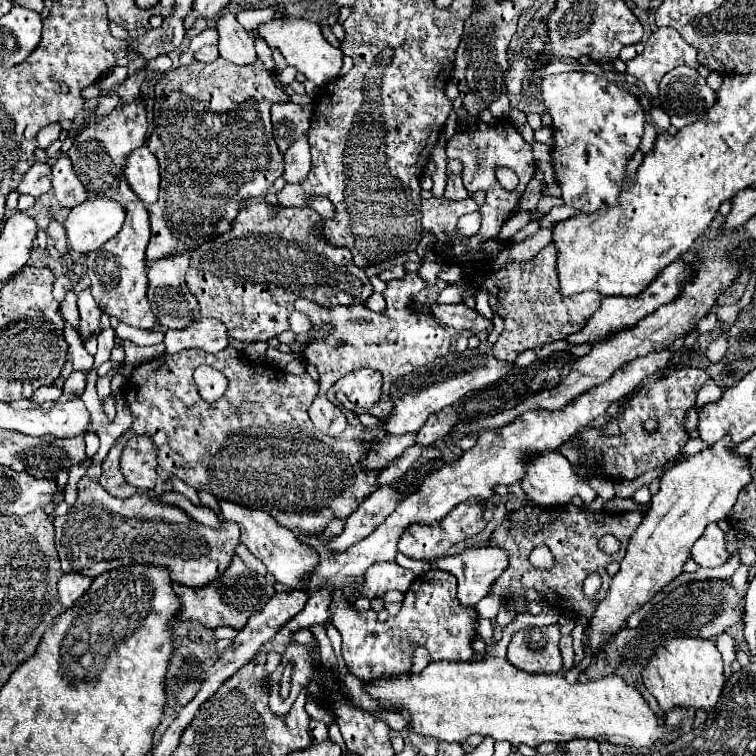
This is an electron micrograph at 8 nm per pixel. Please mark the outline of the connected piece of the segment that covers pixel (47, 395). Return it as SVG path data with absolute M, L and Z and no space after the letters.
M46 386L46 388L40 388L34 396L32 396L32 400L36 402L36 404L44 404L44 402L50 402L50 400L58 400L62 396L62 388L58 388L58 386Z

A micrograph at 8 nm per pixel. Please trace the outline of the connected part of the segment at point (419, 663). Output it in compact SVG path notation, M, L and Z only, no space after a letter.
M416 646L414 652L412 652L412 670L414 670L414 672L422 672L422 670L428 666L428 662L430 662L430 658L428 658L426 648Z

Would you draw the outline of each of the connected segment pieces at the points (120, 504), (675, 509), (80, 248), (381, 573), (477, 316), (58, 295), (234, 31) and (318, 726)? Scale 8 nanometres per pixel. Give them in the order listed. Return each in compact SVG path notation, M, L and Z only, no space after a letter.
M106 328L98 334L98 352L96 352L96 364L88 372L86 388L82 394L82 402L90 410L92 416L92 426L100 438L100 448L96 456L92 458L92 464L86 472L86 476L78 482L78 500L76 506L68 510L66 516L56 516L54 518L54 528L56 528L56 548L58 556L62 562L64 572L82 572L88 570L88 576L98 576L100 572L122 568L126 564L156 564L156 566L166 566L170 568L170 576L174 582L180 582L184 586L200 588L206 586L226 568L230 566L230 560L234 558L234 550L240 544L240 532L238 526L232 522L222 522L220 530L212 530L204 524L194 522L188 518L182 510L174 506L160 504L158 500L146 496L146 494L136 494L126 500L110 496L100 484L100 466L102 460L106 458L106 450L114 446L114 442L126 434L132 426L133 416L128 408L125 395L122 393L115 396L116 416L113 420L108 420L102 412L102 406L98 402L96 382L98 379L97 370L102 362L110 360L110 352L116 346L116 334L112 328Z
M724 436L718 444L688 456L660 478L660 488L650 502L650 510L632 534L620 570L612 578L608 596L598 604L588 626L588 644L594 654L624 626L634 610L652 600L682 572L684 562L690 558L692 544L702 536L706 526L728 518L740 490L752 480L748 462L748 456L740 456L730 448L730 436Z
M110 198L86 200L74 206L64 222L68 248L80 254L92 252L118 234L124 208Z
M382 562L374 564L374 568L368 568L366 582L360 588L360 594L366 598L384 596L386 590L400 590L406 592L414 580L414 572L398 566L396 562Z
M464 302L452 304L452 306L450 304L434 304L432 312L442 324L448 324L448 326L456 328L458 332L464 332L464 334L472 334L472 336L478 332L490 334L494 328L492 320L488 320L480 312L468 308Z
M58 276L58 278L54 280L54 292L52 292L52 294L54 294L54 298L60 302L70 288L72 288L70 278L68 278L68 276Z
M224 12L216 20L216 28L220 34L218 50L220 56L234 64L250 64L256 60L256 50L250 34L238 24L234 12Z
M312 720L310 722L310 738L312 738L312 744L326 742L328 740L328 726L320 720Z

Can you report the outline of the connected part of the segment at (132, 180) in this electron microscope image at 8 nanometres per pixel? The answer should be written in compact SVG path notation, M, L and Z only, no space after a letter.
M146 146L136 148L126 160L124 174L128 178L128 184L146 206L154 204L154 200L158 198L158 170L158 160Z

